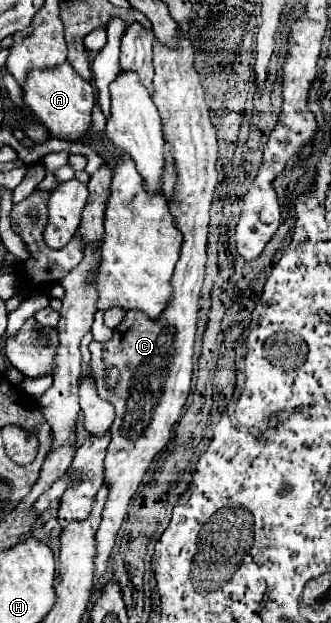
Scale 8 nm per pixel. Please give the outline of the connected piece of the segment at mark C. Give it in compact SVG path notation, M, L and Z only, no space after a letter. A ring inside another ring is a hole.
M182 33L180 35L180 45L178 49L168 49L164 45L160 45L158 40L154 38L153 43L153 66L154 66L154 103L160 111L162 117L162 127L164 127L164 137L172 149L172 157L174 157L174 169L176 169L176 185L174 185L174 197L168 201L170 213L174 217L174 225L176 229L182 233L184 243L182 243L182 253L180 259L176 263L174 269L174 277L172 277L172 287L174 287L174 297L168 305L168 311L162 313L162 317L156 317L156 321L148 321L148 317L144 317L144 313L132 313L128 311L126 317L122 319L122 323L114 329L114 339L106 341L106 343L98 343L92 341L90 343L90 353L92 353L92 373L94 373L94 381L96 381L96 391L100 399L106 399L114 405L116 409L116 419L110 427L110 445L106 451L106 459L104 459L104 481L108 487L108 499L104 503L104 511L102 511L102 521L100 527L96 531L96 557L94 557L94 587L92 593L98 591L98 583L100 577L106 571L108 565L108 557L112 553L118 529L124 521L128 503L132 499L132 495L136 493L136 489L142 483L144 473L148 471L150 463L154 461L154 457L168 445L170 435L172 435L172 427L178 423L182 407L190 395L190 379L192 379L192 347L194 347L194 335L196 335L196 313L198 313L198 293L202 287L202 279L204 279L204 265L206 265L206 233L208 233L208 211L210 211L210 203L214 197L214 189L216 189L216 161L218 161L218 143L216 143L216 131L210 123L210 115L208 115L208 105L204 101L204 89L200 83L200 77L194 69L194 51L192 45L188 41L188 37ZM108 365L116 365L120 369L120 381L116 385L114 393L108 393L104 389L104 377L106 377L106 369Z

